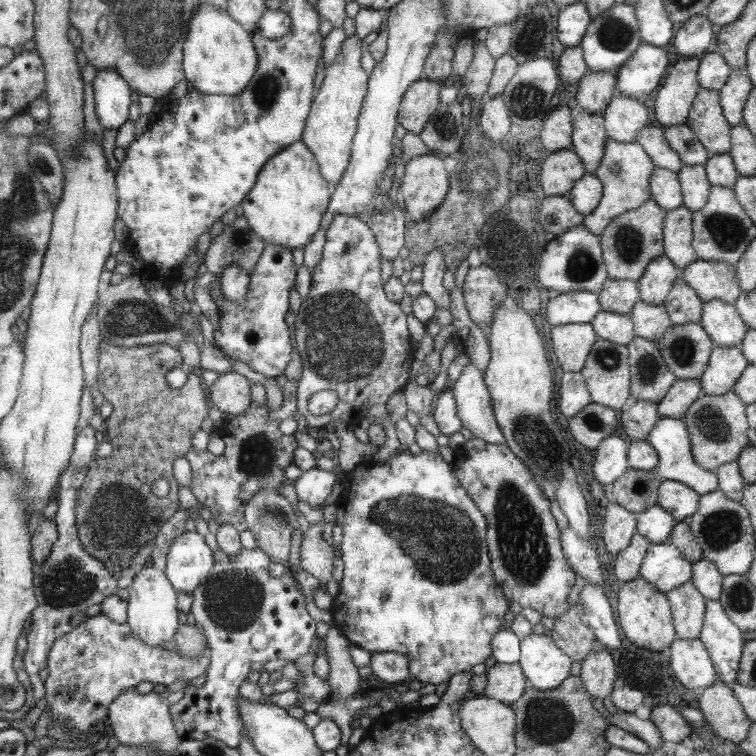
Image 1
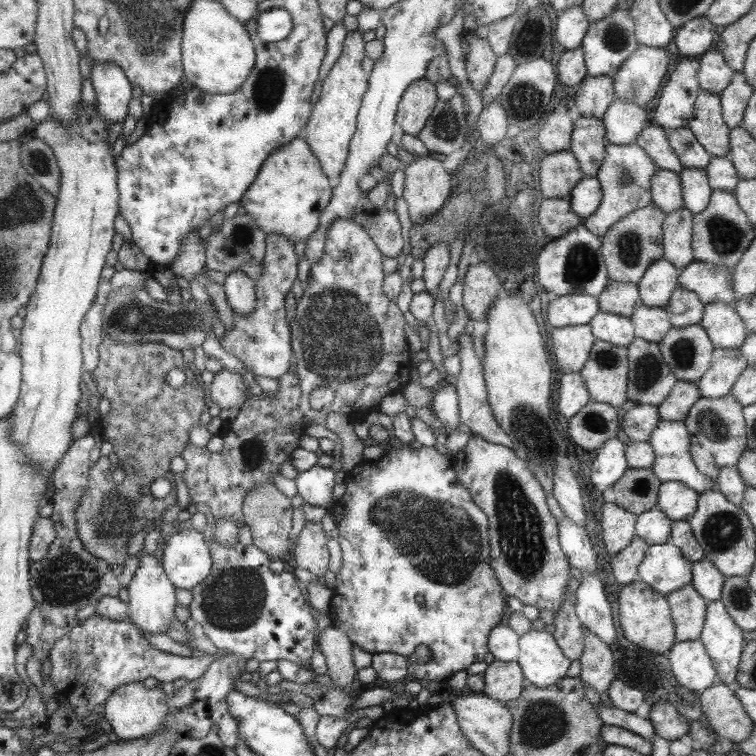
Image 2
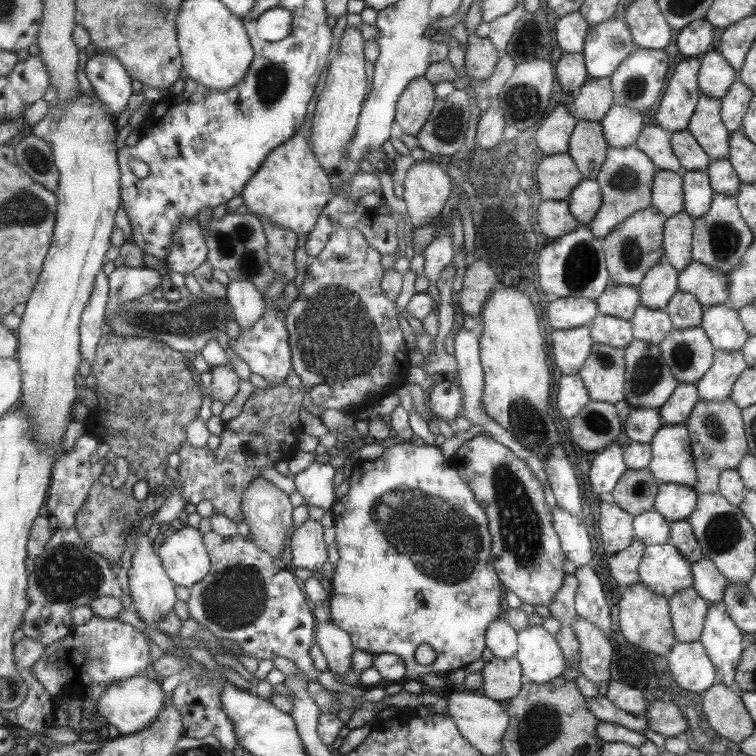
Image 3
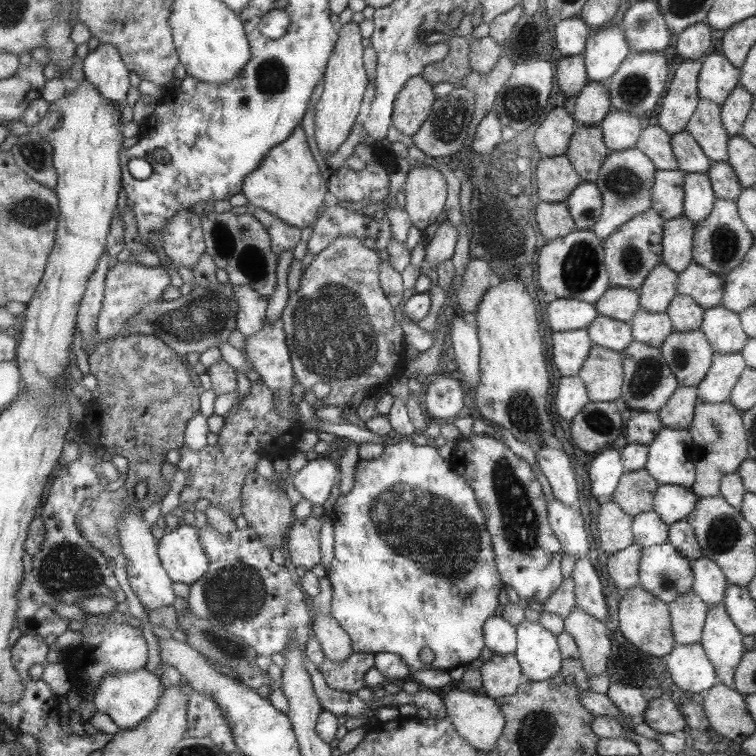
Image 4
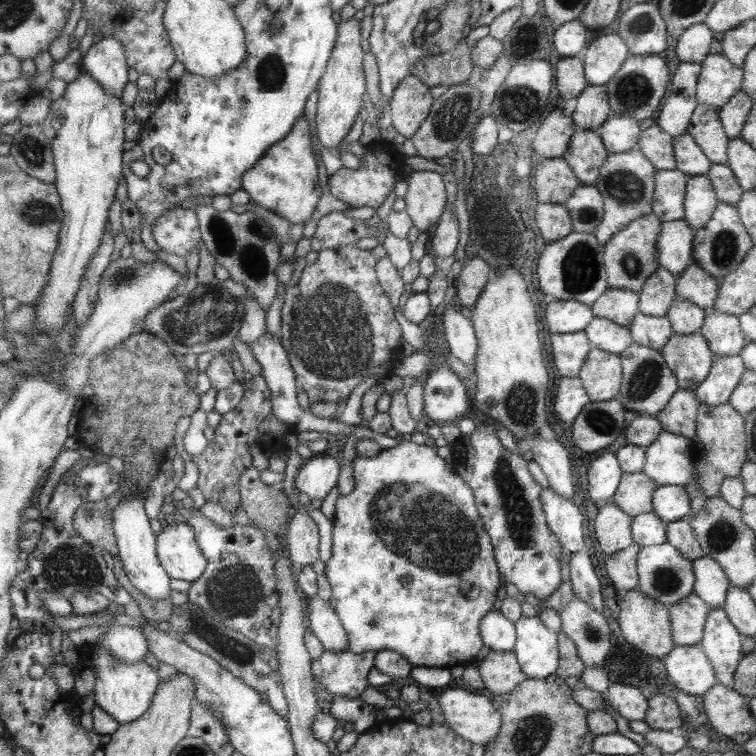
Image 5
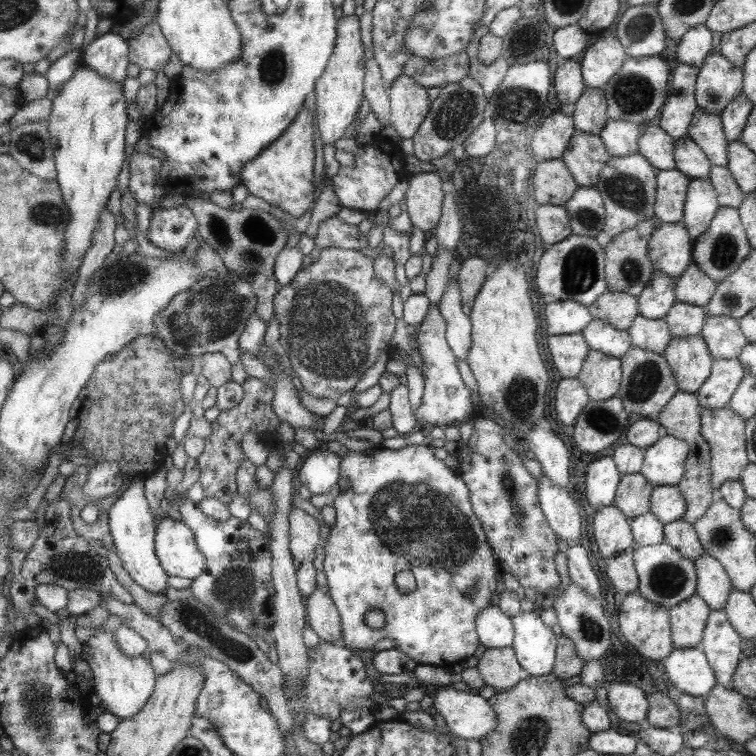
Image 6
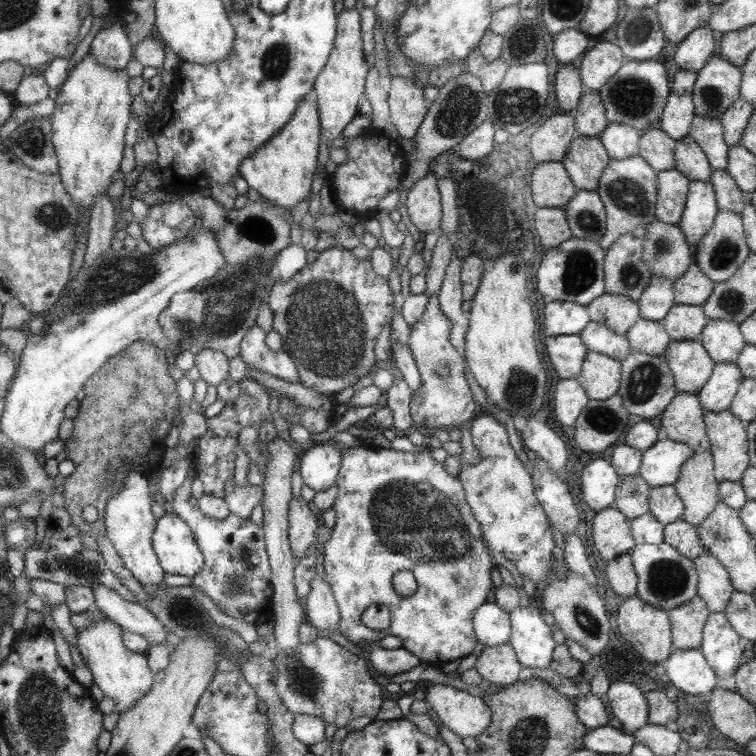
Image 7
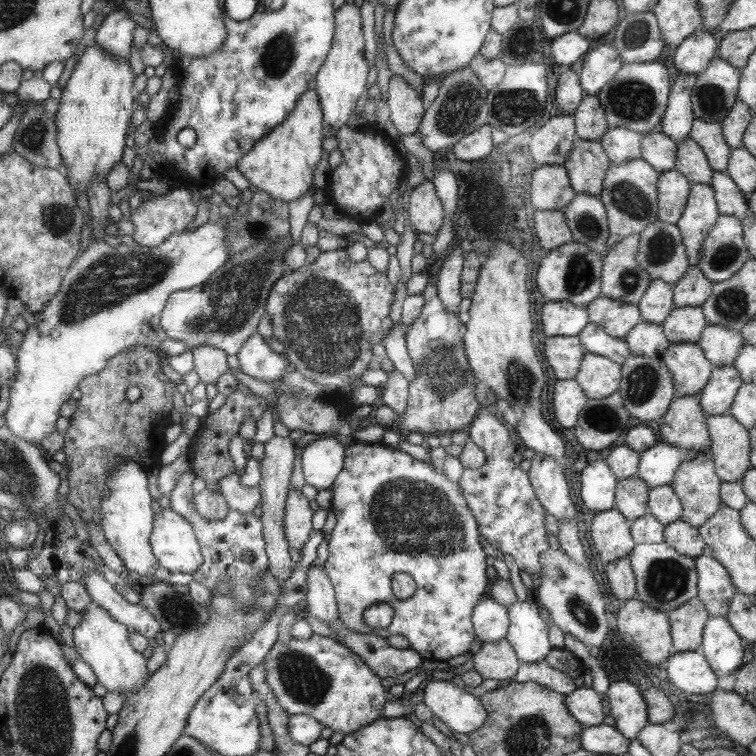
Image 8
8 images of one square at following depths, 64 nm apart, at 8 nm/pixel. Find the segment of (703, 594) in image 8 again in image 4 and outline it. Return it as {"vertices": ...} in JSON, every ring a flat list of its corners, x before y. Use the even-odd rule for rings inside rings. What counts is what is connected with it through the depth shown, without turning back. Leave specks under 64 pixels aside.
{"vertices":[[704,556,694,560,694,592,710,607,723,604,730,585,724,571,713,559]]}

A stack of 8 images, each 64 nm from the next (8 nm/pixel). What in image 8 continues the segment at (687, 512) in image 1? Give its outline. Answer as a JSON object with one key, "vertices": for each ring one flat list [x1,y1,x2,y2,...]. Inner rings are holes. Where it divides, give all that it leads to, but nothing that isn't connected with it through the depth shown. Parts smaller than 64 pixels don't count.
{"vertices":[[670,485,649,489,649,512,665,525,684,517,680,496]]}

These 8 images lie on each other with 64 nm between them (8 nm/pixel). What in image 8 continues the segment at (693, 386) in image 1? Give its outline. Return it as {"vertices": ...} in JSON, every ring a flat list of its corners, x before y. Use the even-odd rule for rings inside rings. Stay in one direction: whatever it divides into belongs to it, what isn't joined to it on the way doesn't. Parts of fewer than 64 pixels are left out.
{"vertices":[[682,396,676,398,668,413,659,421,663,442,695,452,695,457,684,460,670,486,680,496,684,517,690,526,700,528,720,510,721,477,717,474,716,460,713,458,712,438,709,435,708,416,701,407,700,396]]}

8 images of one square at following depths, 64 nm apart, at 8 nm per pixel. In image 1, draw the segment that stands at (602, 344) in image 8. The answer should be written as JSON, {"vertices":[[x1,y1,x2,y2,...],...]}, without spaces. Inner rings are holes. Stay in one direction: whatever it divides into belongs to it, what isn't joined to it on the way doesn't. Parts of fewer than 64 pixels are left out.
{"vertices":[[602,310,591,322,598,338,629,346,636,336,630,315]]}

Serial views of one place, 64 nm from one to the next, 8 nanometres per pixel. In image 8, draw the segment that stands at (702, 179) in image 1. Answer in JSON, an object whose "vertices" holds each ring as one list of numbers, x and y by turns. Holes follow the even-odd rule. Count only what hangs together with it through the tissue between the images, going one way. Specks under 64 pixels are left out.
{"vertices":[[693,183,685,212,675,224,681,229,682,238,686,238,689,266,701,264,704,242,717,224,718,217,720,211,713,185]]}

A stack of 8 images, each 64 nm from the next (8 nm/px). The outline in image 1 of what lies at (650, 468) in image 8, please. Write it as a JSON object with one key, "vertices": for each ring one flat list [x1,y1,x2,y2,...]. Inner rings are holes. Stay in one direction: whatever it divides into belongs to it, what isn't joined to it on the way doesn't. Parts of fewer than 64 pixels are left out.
{"vertices":[[662,417,662,420,654,425,654,429,649,434,646,442,652,444,654,450,657,450,660,464,655,472,662,477,662,480,685,483,686,486,693,487,699,495,708,494,719,489,720,479,717,477,716,471,702,468,694,458,692,440,689,438,688,426,686,426,683,419]]}

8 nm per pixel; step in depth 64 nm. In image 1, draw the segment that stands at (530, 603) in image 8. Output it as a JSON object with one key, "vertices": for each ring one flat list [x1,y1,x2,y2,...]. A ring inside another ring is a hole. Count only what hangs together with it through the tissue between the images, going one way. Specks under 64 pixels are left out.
{"vertices":[[532,633,521,639,521,656,517,662,528,684,542,691,557,689,570,676,572,660,552,638]]}

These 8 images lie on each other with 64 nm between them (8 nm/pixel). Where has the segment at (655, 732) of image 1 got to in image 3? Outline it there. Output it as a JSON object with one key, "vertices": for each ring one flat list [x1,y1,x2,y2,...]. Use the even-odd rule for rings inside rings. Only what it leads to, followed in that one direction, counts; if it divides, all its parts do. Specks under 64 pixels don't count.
{"vertices":[[597,694,592,698,586,698,589,703,589,709,593,711,600,720,604,722,616,722,622,726,628,727,630,730,638,731,640,734,648,728,648,721,642,714,633,715,610,702,608,698]]}

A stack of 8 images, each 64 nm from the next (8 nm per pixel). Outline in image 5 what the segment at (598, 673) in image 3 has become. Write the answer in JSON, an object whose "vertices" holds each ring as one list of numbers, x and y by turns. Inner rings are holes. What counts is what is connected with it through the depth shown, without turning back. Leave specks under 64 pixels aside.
{"vertices":[[576,594,559,609,561,634,571,638,577,646,585,668,604,666,604,658,612,648,610,628,602,611,590,606]]}

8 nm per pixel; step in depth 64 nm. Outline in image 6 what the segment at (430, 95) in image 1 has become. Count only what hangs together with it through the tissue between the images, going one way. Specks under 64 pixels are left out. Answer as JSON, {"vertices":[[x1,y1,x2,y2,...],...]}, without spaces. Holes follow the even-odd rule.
{"vertices":[[402,74,388,90,391,109,389,120,401,138,416,136,432,108,429,91,409,75]]}

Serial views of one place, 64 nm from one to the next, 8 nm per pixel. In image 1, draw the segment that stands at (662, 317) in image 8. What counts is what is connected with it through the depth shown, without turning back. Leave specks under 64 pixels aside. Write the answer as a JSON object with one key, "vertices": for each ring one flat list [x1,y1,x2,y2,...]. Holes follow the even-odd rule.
{"vertices":[[665,254,654,259,640,280,641,300,655,305,664,304,680,273,676,264]]}

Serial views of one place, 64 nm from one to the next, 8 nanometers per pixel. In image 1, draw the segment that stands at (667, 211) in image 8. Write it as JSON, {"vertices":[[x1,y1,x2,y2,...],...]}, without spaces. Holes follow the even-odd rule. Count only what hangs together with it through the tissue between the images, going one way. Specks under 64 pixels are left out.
{"vertices":[[656,168,653,171,650,186,652,187,652,199,668,212,684,206,684,195,682,194,681,179,678,173]]}

